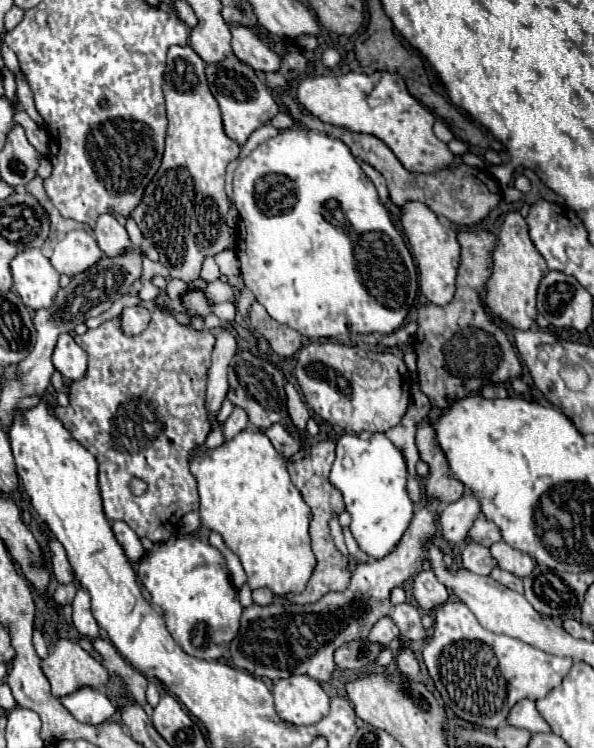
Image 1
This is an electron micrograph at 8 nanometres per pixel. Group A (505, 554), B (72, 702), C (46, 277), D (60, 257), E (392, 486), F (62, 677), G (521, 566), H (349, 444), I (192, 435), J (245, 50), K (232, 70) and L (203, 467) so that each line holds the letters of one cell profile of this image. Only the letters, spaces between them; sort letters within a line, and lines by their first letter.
A G
B
C
D
E H
F
I
J
K
L

